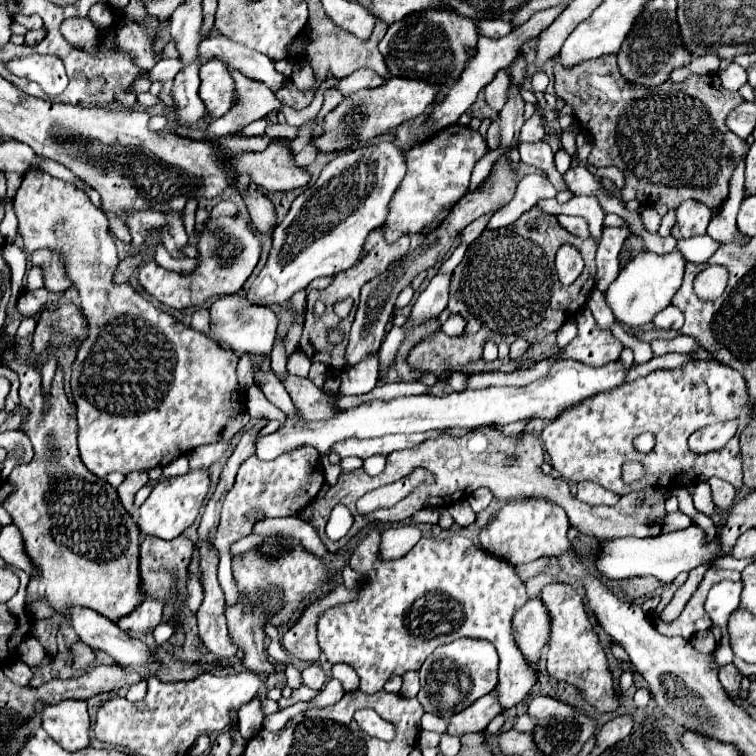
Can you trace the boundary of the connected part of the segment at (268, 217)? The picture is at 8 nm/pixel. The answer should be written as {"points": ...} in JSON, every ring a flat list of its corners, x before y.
{"points":[[242,192,242,198,244,198,246,206,248,206,248,212,250,212,250,218,252,218,254,226,260,232,270,234,272,226,276,224,276,216,274,216,272,202,264,194,260,194,260,192,254,192,254,194]]}

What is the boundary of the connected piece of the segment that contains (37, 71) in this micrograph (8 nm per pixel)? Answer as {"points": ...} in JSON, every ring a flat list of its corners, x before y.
{"points":[[32,54,26,58,14,58,8,62,8,68,16,76,24,76,40,84,40,88,50,96,58,96,68,86,64,62,58,56]]}

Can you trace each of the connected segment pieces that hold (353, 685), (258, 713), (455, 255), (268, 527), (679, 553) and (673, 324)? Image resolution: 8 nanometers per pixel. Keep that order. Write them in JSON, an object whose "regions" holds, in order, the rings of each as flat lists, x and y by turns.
{"regions":[[[342,662,334,664,332,666,332,676,342,682,342,686,344,686,346,692,348,690,356,690,360,686,360,678,358,678,356,670,352,666,348,666,348,664,342,664]],[[254,698,250,704,246,704,246,708,242,708,242,712,238,712,238,730,246,740,258,734,258,728,262,728,262,722,264,722,264,712,262,712,260,698]],[[462,246,462,248,456,248,442,264,440,264,440,268,438,268,438,274,452,274,452,270,460,264,460,260,464,258,464,252,466,252,466,246]],[[288,516,288,518,268,518,258,522,253,528,253,533,262,534,262,536,280,536,280,538,296,538,302,542,302,546,316,554,316,556,326,556,330,554,324,542,318,536,318,530,306,522,300,520,298,516]],[[697,526,678,530,678,532,668,532,656,538,618,538,614,542,608,542,606,546,600,546,600,556,598,556,598,570,612,580,618,578,634,578,634,576,654,576,662,582,672,582,680,572,690,572,696,566,708,564,714,560,720,552,718,538,708,542,708,546,703,542,703,530]],[[676,306,664,308,664,310,654,318,654,326,656,326,658,330,670,330,670,328,678,330,678,328,682,328,682,324,684,324,684,314,682,314]]]}

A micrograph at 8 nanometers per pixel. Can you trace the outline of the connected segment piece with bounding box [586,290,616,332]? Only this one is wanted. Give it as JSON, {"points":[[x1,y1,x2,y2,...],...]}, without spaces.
{"points":[[594,290,590,294,586,305,590,308,594,320,598,322,598,328,610,332,610,328,616,324,616,318,612,316,612,312,610,312,606,300,604,300,604,294,600,290]]}

